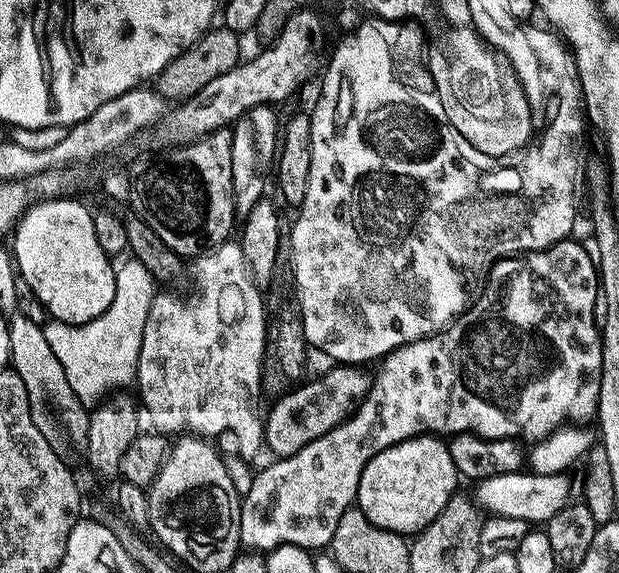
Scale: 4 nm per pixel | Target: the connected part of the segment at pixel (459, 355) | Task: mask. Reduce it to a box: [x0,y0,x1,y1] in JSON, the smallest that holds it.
[239,237,601,553]

